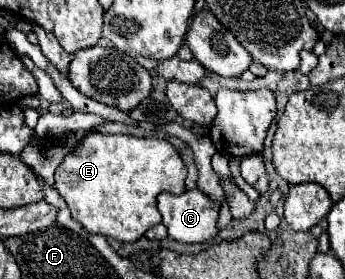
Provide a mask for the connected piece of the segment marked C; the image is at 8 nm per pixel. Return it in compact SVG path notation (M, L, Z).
M186 190L180 196L162 192L158 196L162 224L172 240L184 244L200 244L218 234L216 220L220 204L212 202L202 190Z

